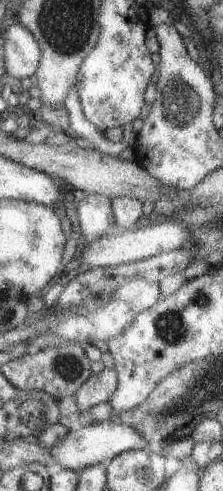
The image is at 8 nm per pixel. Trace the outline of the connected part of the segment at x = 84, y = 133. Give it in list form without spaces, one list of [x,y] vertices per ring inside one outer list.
[[[72,88],[72,92],[68,94],[66,100],[66,112],[70,114],[72,120],[72,136],[84,144],[88,150],[96,150],[100,154],[112,156],[112,158],[122,158],[122,156],[130,156],[132,150],[128,148],[126,142],[112,142],[104,136],[102,130],[98,130],[82,112],[76,88]]]

